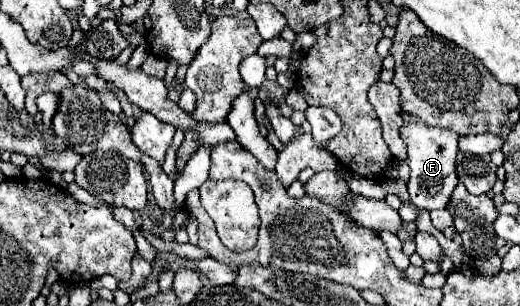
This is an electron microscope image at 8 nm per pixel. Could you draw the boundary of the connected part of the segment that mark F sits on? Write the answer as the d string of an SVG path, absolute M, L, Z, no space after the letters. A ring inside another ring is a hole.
M411 118L411 122L405 122L405 126L401 128L401 136L407 142L407 156L411 166L411 178L407 184L411 202L423 210L445 208L455 186L459 184L455 174L455 154L459 150L457 146L459 136L445 128L427 126L417 118Z

